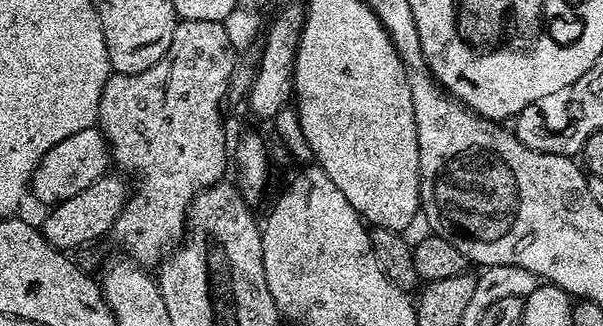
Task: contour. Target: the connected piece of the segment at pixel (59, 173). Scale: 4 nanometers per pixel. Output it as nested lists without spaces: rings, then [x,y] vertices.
[[[94,127],[75,131],[75,135],[67,135],[63,143],[55,143],[43,159],[39,159],[39,167],[35,167],[31,182],[32,196],[37,196],[45,204],[52,207],[71,199],[71,195],[79,195],[86,187],[91,187],[100,177],[106,176],[111,169],[111,150],[108,141],[101,134],[100,128]]]

